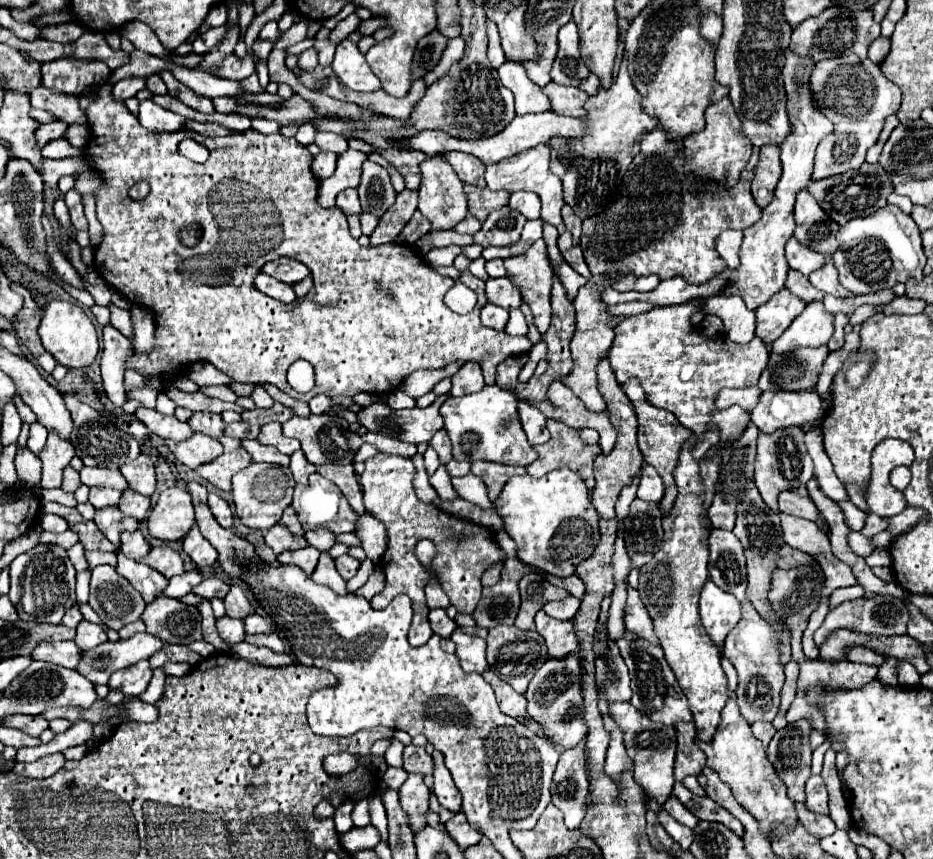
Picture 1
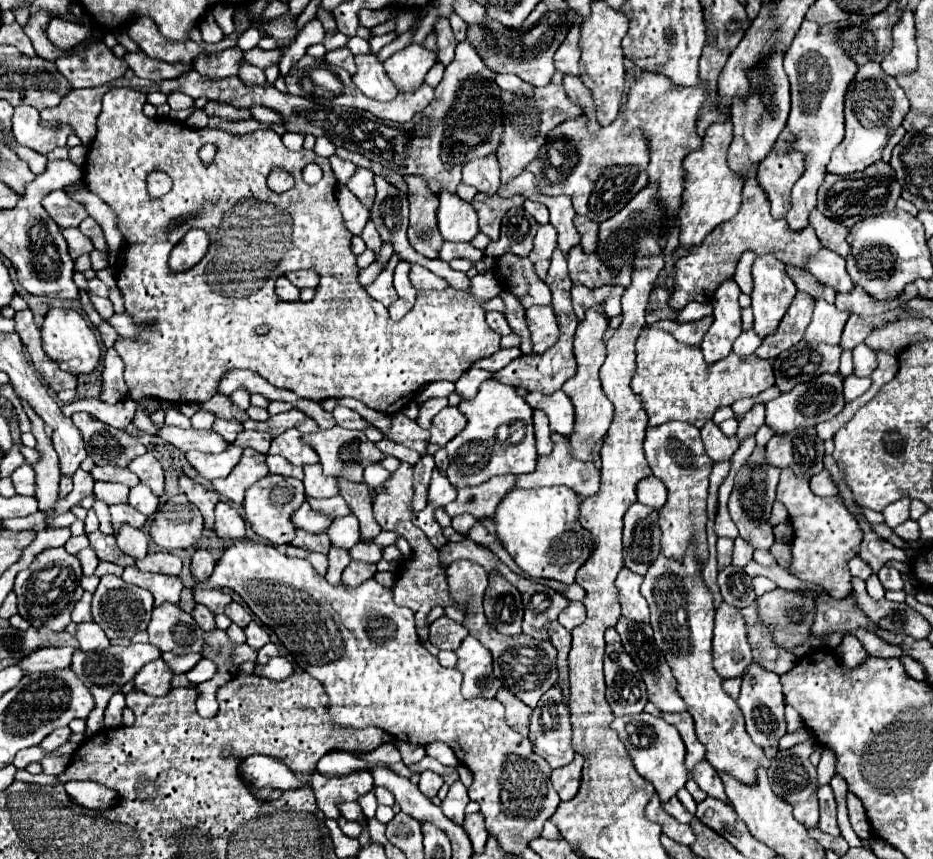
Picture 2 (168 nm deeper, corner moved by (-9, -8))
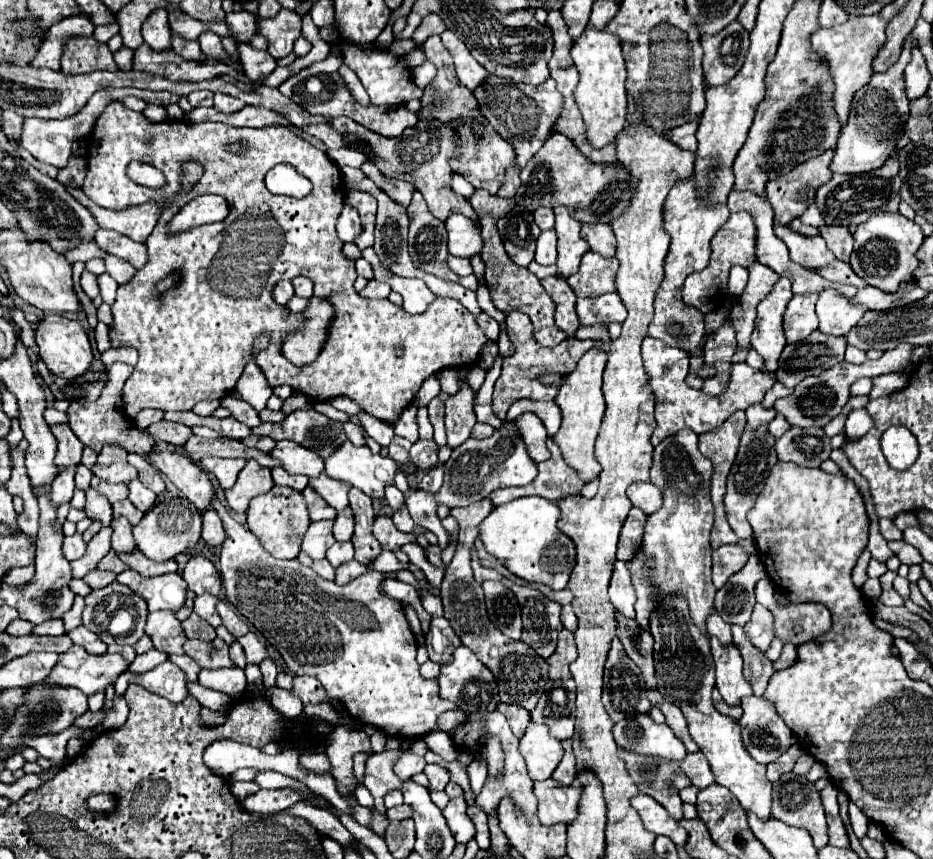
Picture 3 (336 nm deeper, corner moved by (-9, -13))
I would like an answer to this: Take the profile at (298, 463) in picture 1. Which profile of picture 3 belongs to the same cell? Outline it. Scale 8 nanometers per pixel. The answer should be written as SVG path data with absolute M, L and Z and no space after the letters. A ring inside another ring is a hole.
M321 473L317 479L309 479L309 487L313 487L313 491L317 491L337 511L343 511L349 505L347 501L347 491L351 489L349 483L329 479L325 473Z

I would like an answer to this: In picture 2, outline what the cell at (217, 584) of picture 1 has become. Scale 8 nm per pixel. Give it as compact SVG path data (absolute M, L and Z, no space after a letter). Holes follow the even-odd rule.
M195 590L195 602L207 606L213 614L221 614L223 608L231 602L231 596L221 590Z

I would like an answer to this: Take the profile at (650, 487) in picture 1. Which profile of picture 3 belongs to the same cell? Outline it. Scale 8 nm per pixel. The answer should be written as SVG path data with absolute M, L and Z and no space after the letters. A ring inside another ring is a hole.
M633 483L627 489L627 497L631 499L633 507L639 507L641 511L645 511L647 515L655 513L661 509L663 505L663 495L661 491L653 485L653 483Z

